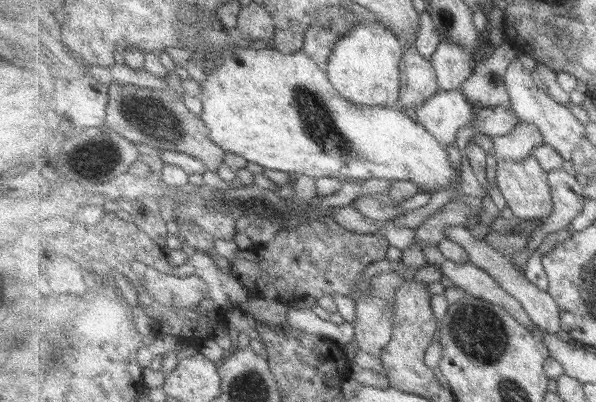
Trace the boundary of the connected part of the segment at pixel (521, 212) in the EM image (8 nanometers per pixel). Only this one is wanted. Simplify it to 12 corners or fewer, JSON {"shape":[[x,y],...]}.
{"shape":[[530,155],[500,161],[497,186],[524,222],[552,215],[548,171]]}

